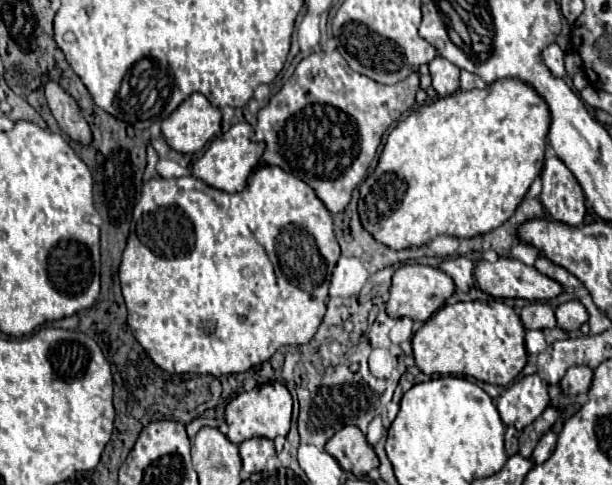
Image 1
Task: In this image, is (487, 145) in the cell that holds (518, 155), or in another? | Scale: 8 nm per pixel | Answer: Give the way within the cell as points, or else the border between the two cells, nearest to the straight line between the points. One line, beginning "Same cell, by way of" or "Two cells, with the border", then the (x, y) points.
Same cell, by way of (519, 151), (507, 147)

